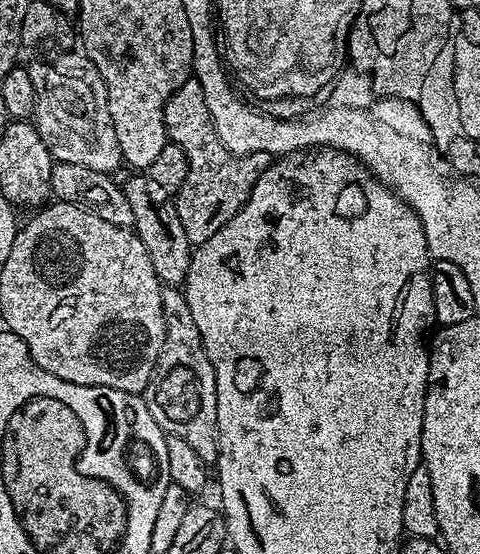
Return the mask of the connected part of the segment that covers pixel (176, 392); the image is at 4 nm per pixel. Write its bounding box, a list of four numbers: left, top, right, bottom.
[145,287,217,466]

